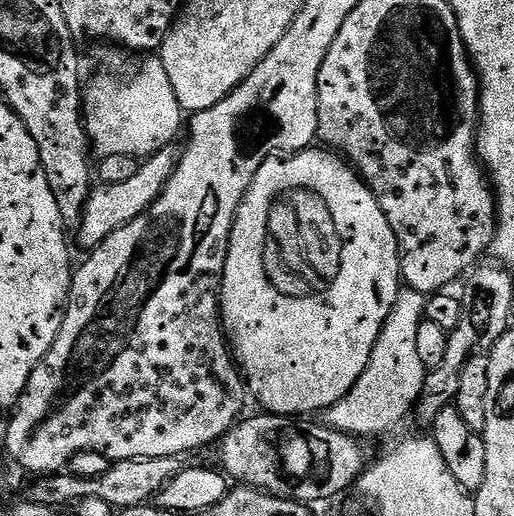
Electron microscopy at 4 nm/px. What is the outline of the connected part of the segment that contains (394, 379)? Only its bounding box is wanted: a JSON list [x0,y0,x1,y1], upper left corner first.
[323,290,427,438]

